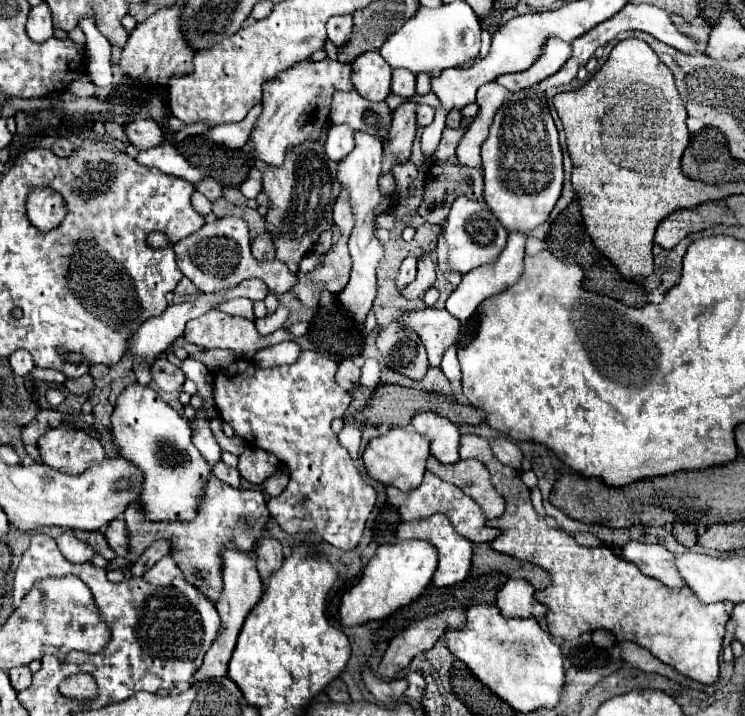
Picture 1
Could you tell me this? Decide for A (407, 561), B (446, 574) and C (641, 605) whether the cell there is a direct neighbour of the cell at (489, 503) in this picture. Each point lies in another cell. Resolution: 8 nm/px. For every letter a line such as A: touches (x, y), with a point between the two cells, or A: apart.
A: apart
B: apart
C: touches (492, 484)

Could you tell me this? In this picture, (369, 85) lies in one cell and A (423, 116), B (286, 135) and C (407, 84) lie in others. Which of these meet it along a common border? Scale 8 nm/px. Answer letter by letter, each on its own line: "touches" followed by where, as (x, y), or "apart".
A: apart
B: touches (350, 76)
C: touches (390, 80)

